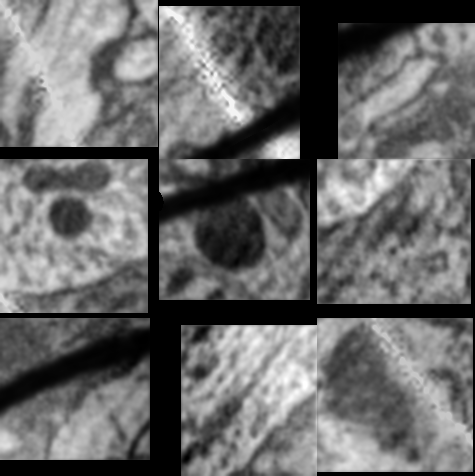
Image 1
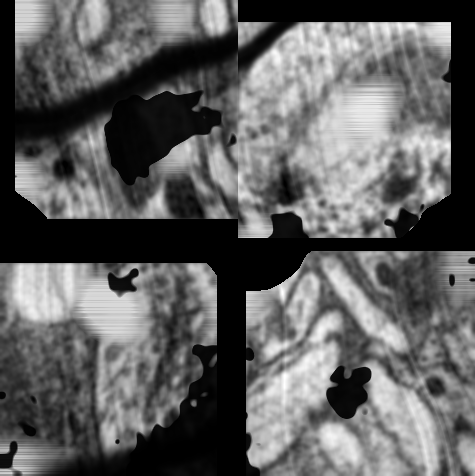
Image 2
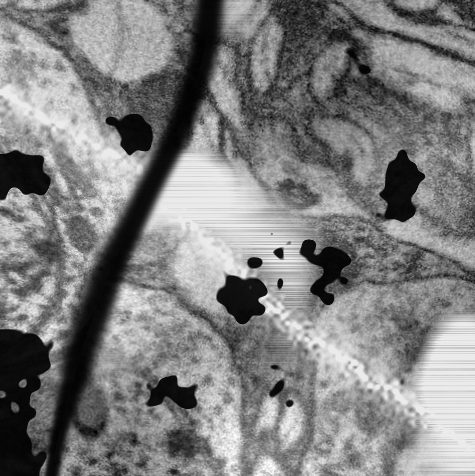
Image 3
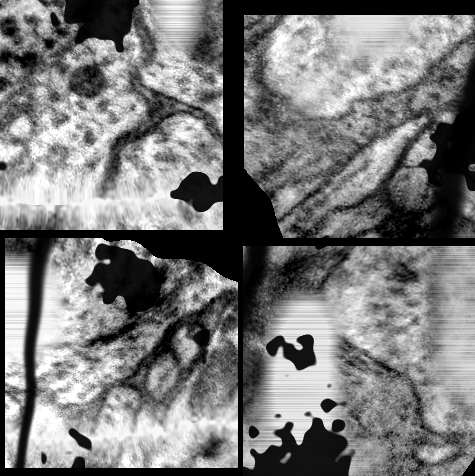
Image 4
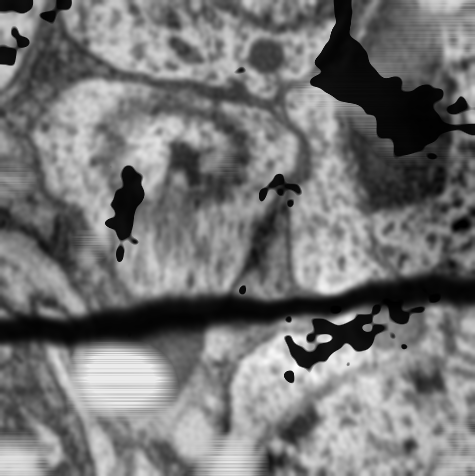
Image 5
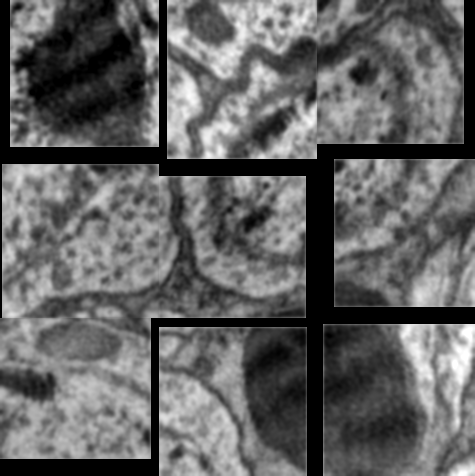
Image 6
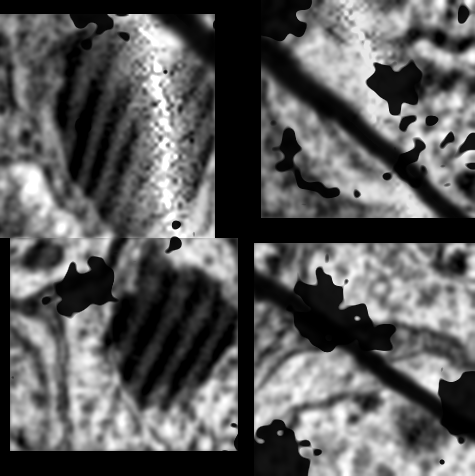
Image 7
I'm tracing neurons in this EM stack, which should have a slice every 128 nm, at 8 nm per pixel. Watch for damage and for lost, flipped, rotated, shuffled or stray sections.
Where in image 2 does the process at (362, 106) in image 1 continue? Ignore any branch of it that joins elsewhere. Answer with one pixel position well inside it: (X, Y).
(92, 22)

